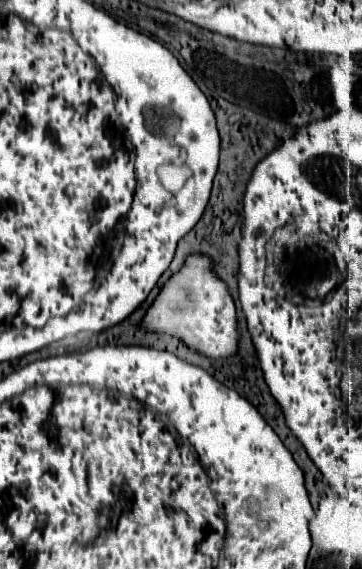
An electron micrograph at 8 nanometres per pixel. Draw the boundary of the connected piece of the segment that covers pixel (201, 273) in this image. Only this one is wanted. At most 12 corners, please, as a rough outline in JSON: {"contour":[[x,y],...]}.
{"contour":[[190,254],[140,328],[212,360],[240,344],[214,260]]}

